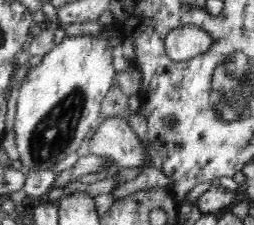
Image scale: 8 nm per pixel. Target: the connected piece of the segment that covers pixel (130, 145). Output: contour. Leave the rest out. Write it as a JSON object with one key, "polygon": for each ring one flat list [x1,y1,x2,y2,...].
{"polygon":[[121,116,103,119,94,134,87,138,85,151,96,156,109,157,117,163,117,169,145,168,147,148]]}

